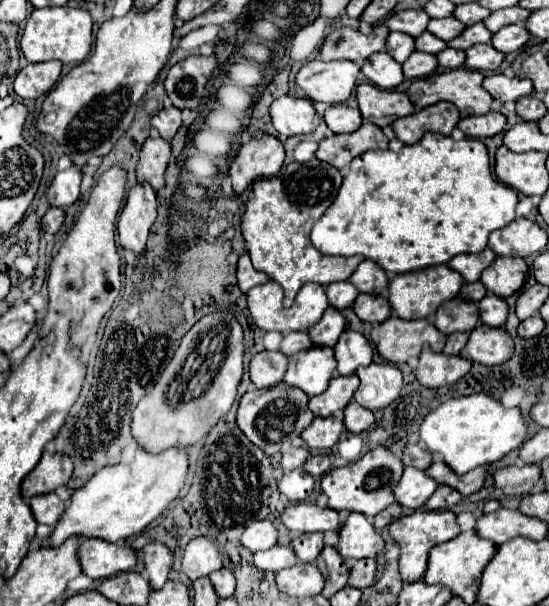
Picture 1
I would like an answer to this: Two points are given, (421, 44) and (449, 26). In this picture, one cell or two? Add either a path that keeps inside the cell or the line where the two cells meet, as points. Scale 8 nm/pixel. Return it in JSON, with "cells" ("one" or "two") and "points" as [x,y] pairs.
{"cells":"two","points":[[427,30],[430,33],[432,33],[432,35],[436,35],[436,37],[439,37],[440,39],[443,39],[445,42],[447,42]]}

